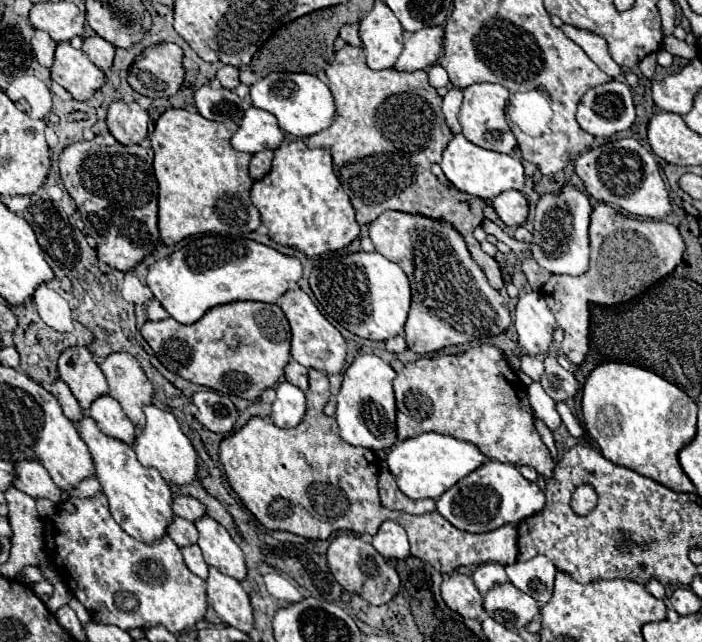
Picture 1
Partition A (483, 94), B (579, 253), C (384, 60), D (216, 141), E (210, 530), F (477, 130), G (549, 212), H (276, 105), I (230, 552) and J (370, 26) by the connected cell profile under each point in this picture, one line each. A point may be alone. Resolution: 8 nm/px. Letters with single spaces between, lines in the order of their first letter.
A F
B G
C J
D
E I
H

